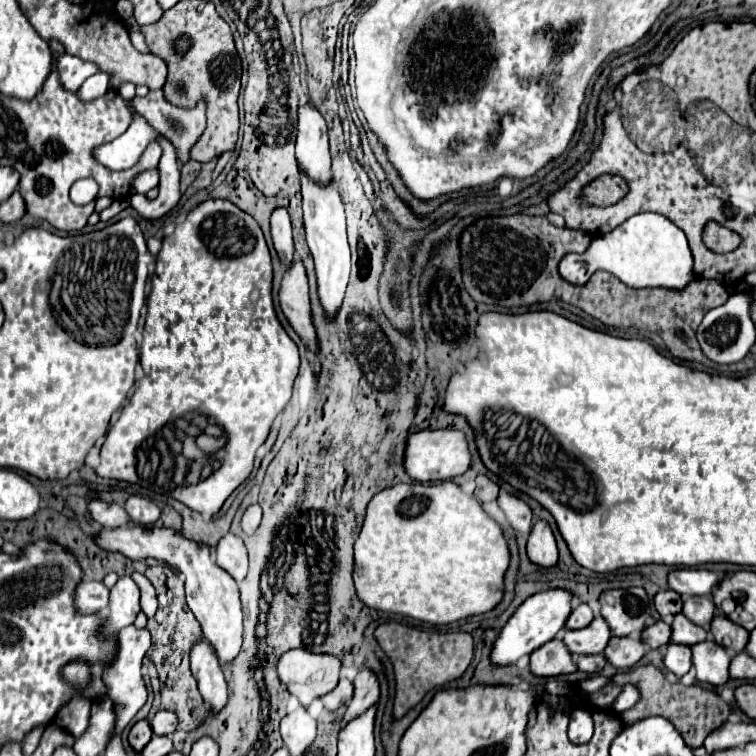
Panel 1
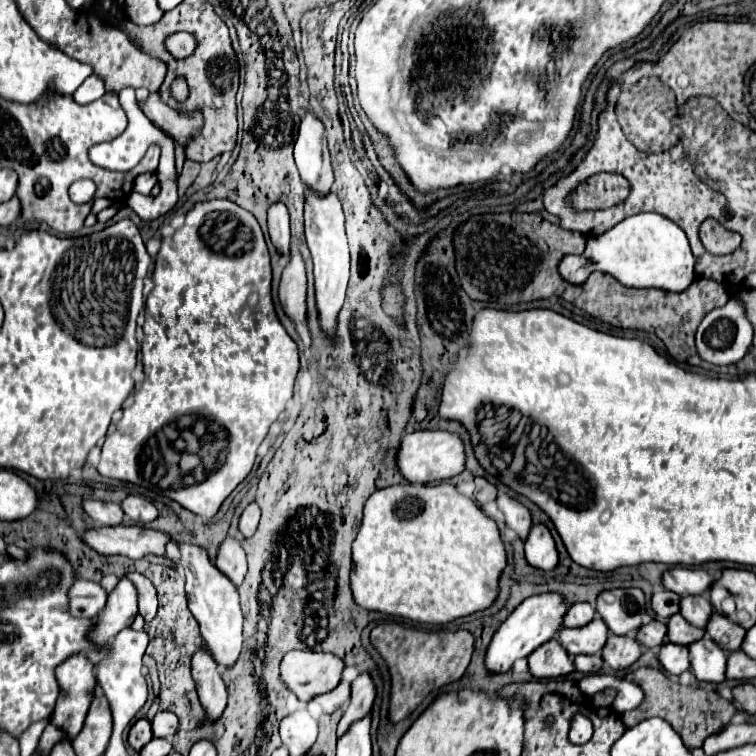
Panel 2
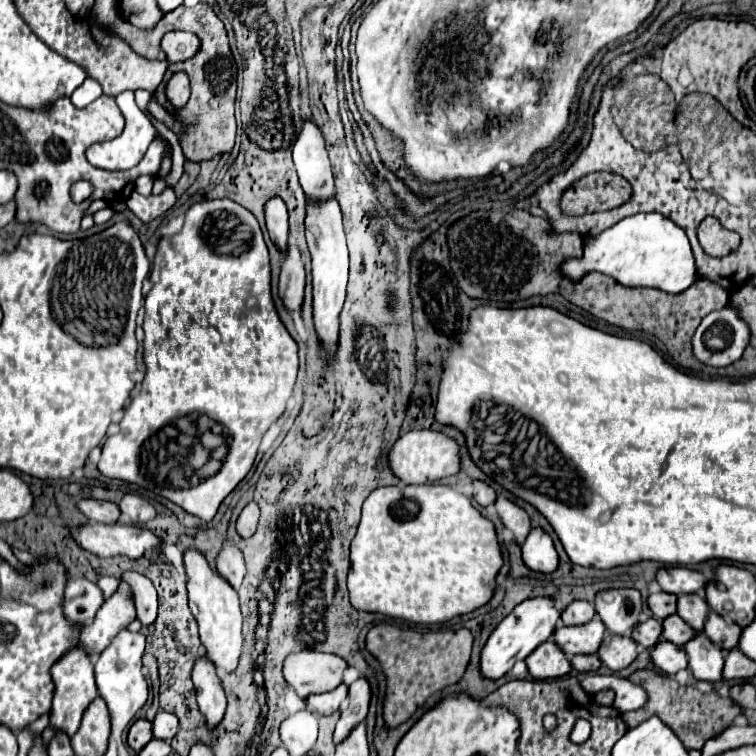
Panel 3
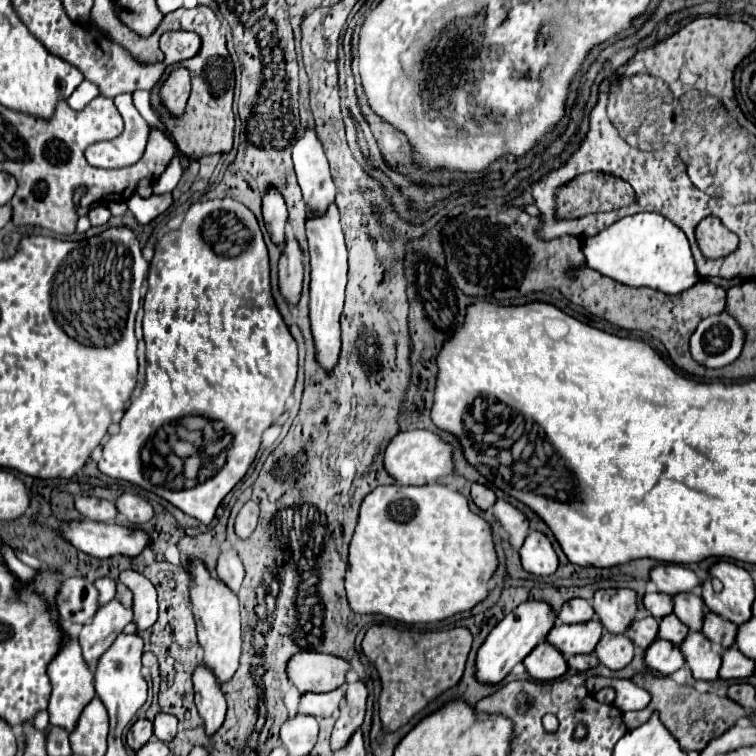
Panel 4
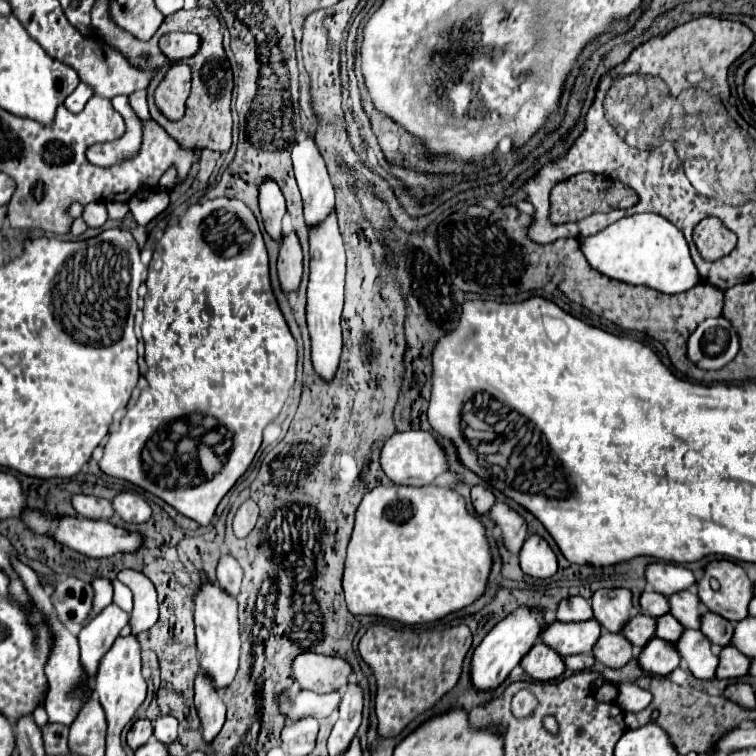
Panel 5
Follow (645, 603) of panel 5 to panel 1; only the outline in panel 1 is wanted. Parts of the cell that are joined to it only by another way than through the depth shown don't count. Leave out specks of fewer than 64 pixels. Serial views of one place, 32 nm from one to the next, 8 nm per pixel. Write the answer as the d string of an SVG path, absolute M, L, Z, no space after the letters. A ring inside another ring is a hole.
M672 590L658 592L654 598L654 604L656 604L656 610L660 612L660 616L682 612L682 596L678 592L672 592Z

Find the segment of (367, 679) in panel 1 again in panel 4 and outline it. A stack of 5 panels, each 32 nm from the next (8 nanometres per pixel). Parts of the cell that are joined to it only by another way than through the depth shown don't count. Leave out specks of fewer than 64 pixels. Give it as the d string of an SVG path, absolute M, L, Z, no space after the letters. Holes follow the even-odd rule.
M362 680L348 684L346 702L340 708L340 718L338 718L332 738L330 738L332 750L342 748L350 740L352 732L356 732L360 728L360 724L364 722L364 714L366 714L366 700L368 700L368 690Z

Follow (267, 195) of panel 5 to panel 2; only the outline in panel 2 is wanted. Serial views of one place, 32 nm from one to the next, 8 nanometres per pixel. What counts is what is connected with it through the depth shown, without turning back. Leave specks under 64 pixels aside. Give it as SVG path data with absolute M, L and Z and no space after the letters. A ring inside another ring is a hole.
M272 204L268 210L268 230L280 256L290 256L290 218L284 204Z

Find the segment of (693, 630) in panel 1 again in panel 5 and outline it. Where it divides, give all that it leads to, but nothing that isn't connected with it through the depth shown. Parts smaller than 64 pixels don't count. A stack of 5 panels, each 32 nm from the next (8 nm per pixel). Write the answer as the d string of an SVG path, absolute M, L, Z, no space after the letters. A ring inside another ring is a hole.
M664 614L662 618L658 618L658 628L656 628L658 638L676 644L676 640L680 640L680 632L684 632L684 626L672 614Z

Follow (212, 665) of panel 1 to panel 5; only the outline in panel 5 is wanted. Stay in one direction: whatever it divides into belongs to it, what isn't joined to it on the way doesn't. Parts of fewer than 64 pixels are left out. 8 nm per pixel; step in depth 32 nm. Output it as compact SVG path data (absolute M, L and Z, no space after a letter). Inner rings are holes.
M204 672L196 674L194 690L196 690L194 704L196 704L198 716L202 720L204 740L212 742L224 724L226 706L222 702L222 696L216 692L216 688L212 688L212 682L208 680L208 676L204 676Z

